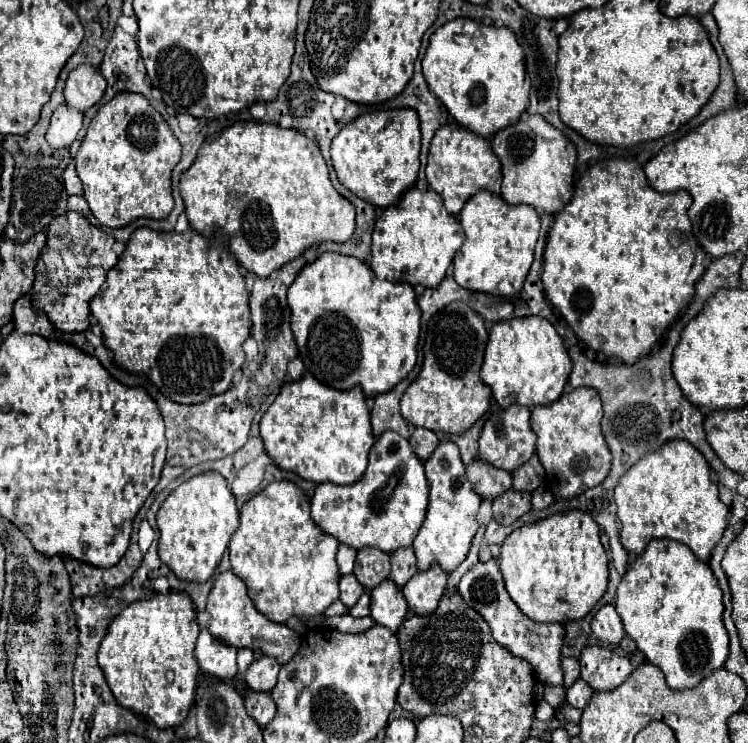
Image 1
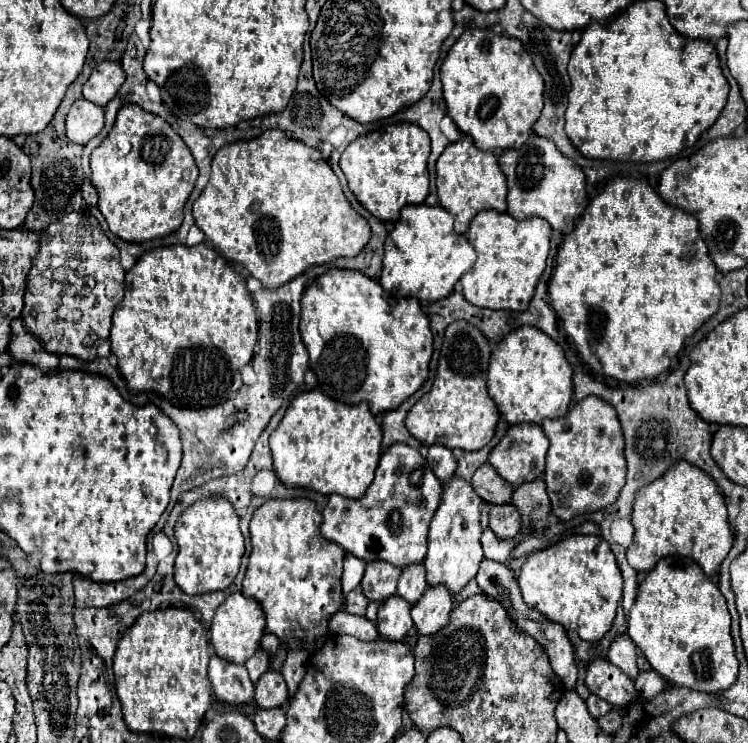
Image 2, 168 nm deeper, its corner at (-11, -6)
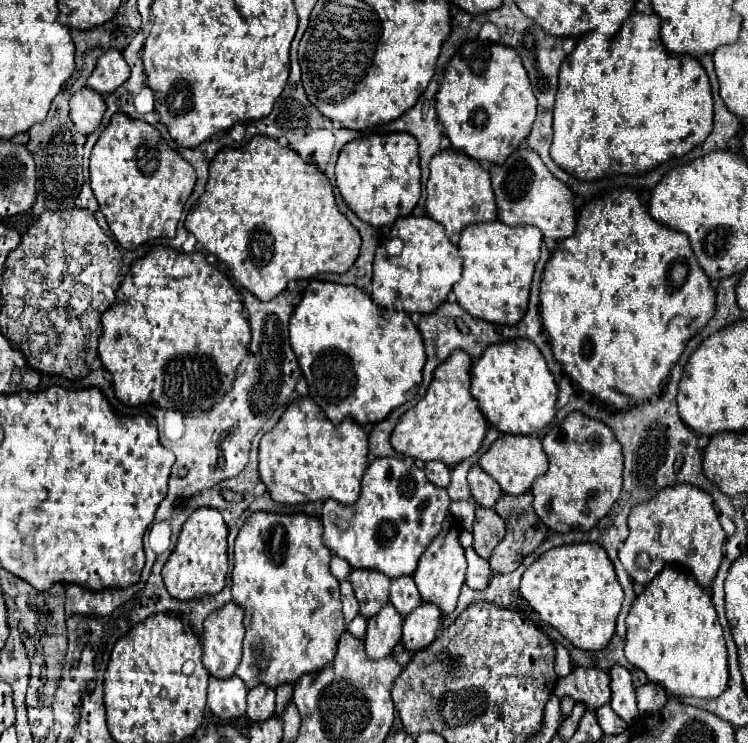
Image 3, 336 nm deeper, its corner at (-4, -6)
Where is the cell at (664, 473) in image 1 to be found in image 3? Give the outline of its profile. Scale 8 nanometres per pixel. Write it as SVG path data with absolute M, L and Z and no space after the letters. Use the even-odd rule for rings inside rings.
M674 484L660 490L648 502L632 508L628 516L628 538L618 550L618 558L634 582L648 584L664 564L678 562L694 574L702 588L710 586L724 556L724 530L718 524L718 512L712 496L692 484Z

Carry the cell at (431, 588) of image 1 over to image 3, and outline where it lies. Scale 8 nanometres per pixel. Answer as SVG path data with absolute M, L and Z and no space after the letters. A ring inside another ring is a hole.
M422 602L416 610L404 618L404 648L410 652L424 650L436 638L442 612L432 602Z

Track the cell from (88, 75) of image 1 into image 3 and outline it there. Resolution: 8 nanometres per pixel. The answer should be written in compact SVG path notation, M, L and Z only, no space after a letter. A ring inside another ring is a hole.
M110 50L98 58L94 72L86 80L86 88L96 90L98 94L106 96L106 94L114 92L120 84L124 84L128 74L130 74L130 70L128 70L128 64L124 62L122 54L118 50Z

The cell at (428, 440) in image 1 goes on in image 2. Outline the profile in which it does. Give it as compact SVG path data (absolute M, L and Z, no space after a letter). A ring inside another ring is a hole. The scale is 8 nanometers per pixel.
M435 444L435 446L429 446L429 454L427 454L427 462L431 464L435 476L445 484L447 480L453 478L455 470L457 470L457 462L451 454L449 448L441 446L441 444Z

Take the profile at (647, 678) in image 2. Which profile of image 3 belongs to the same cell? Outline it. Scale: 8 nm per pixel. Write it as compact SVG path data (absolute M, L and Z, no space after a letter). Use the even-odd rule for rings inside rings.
M652 682L636 688L636 696L638 696L640 716L648 716L648 714L658 712L668 700L668 692L662 686L652 684Z

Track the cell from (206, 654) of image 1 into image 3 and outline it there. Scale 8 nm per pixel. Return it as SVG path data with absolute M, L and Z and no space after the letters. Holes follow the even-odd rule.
M236 674L232 678L209 677L208 708L222 720L232 720L246 712L246 694L248 688Z

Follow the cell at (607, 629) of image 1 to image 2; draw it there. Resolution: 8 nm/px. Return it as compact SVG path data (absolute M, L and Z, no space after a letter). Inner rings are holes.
M619 636L613 640L611 648L609 648L609 662L619 666L619 670L623 670L623 674L627 674L631 680L637 678L639 670L635 666L635 644L631 642L629 636Z

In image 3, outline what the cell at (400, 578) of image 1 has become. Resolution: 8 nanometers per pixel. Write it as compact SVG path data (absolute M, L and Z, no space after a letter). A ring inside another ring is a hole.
M398 576L392 580L392 588L390 588L390 602L394 604L394 608L406 616L408 612L412 612L420 602L420 592L412 580L412 576Z

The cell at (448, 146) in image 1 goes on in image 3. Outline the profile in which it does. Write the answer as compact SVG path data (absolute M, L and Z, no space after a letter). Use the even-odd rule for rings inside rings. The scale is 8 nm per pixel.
M448 148L436 154L436 158L432 158L426 192L428 192L428 198L426 198L428 216L444 224L446 234L452 242L456 242L454 236L458 236L464 226L474 222L496 220L498 210L494 202L494 192L490 186L490 174L474 158L468 158L468 154L464 154L462 150Z

